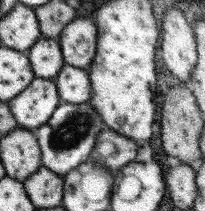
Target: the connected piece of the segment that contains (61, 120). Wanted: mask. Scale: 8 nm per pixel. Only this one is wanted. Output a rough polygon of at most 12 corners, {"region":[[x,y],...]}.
{"region":[[61,101],[33,131],[41,165],[63,176],[103,129],[89,101]]}

